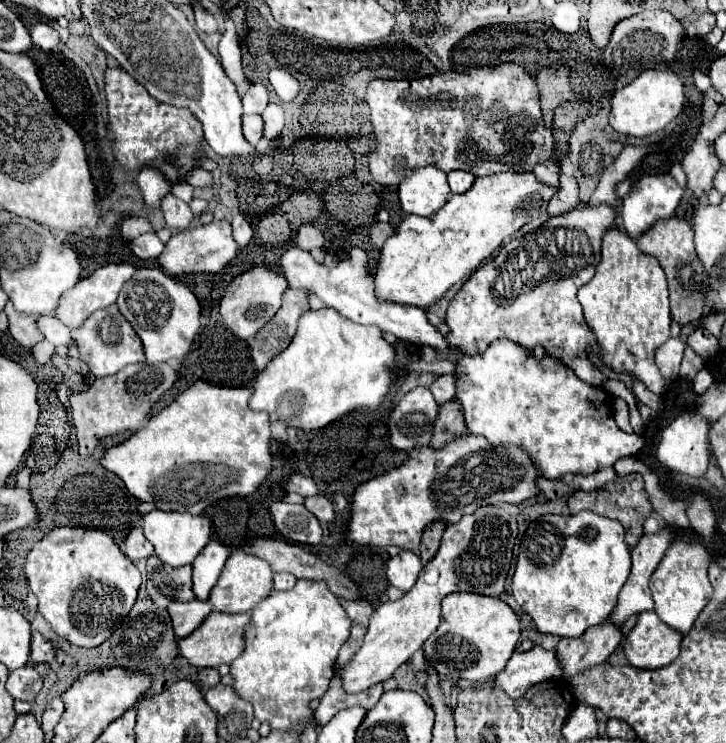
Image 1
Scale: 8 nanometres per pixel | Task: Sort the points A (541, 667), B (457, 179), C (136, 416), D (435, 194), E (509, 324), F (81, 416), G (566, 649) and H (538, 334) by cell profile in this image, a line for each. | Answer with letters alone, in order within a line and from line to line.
A
B
C F
D
E H
G

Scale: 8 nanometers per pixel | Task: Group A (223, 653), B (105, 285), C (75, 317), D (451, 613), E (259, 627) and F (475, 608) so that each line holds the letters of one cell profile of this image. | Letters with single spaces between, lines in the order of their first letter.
A
B C
D F
E

